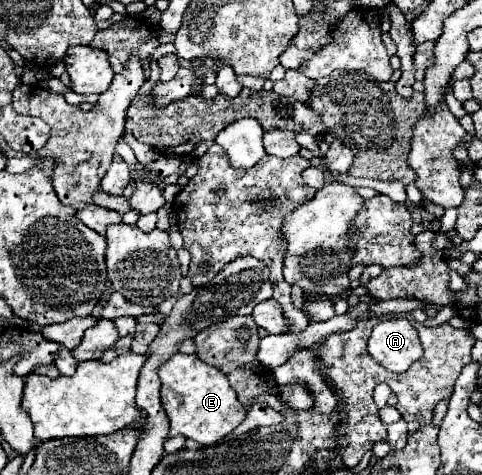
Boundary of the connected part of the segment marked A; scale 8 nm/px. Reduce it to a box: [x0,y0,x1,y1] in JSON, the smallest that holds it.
[368,320,422,372]

